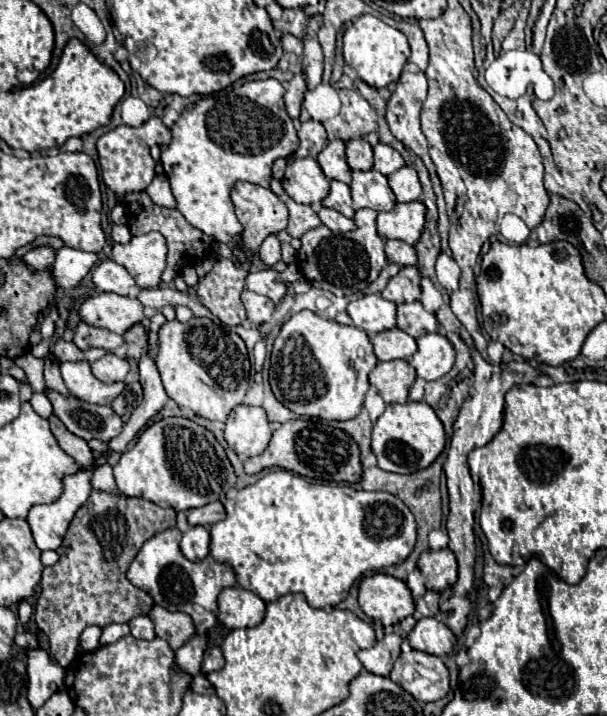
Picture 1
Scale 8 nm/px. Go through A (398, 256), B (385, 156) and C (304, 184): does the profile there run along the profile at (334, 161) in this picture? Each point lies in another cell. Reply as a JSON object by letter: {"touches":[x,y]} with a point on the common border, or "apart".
{"A":"apart","B":"apart","C":{"touches":[322,170]}}

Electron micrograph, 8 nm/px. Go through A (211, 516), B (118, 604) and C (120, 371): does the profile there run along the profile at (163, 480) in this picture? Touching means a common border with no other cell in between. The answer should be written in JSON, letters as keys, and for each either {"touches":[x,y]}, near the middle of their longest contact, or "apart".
{"A":{"touches":[203,505]},"B":{"touches":[148,500]},"C":"apart"}

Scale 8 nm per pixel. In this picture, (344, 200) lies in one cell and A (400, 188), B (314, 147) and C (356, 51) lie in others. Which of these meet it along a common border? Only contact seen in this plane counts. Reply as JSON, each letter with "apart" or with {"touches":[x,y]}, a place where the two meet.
{"A":"apart","B":"apart","C":"apart"}

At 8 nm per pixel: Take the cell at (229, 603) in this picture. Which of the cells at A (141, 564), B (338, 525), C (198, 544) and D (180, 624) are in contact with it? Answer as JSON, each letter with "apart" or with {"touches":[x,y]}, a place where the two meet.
{"A":{"touches":[217,601]},"B":{"touches":[253,592]},"C":"apart","D":"apart"}

